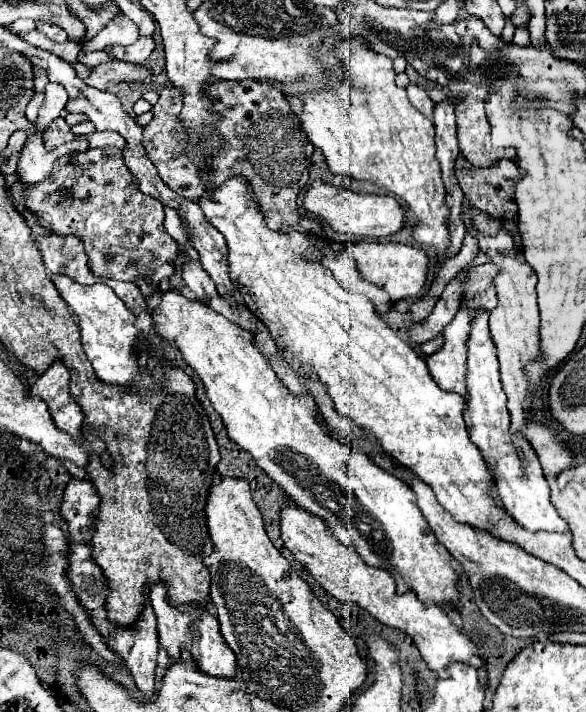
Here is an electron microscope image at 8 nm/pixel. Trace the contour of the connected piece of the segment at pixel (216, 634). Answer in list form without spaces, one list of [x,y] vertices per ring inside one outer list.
[[[155,583],[149,599],[153,605],[153,611],[157,615],[157,631],[159,631],[159,647],[167,651],[169,659],[173,663],[177,663],[181,659],[181,651],[189,651],[189,655],[193,657],[193,661],[197,663],[197,669],[203,671],[205,675],[211,677],[235,677],[235,669],[237,669],[237,659],[233,655],[233,651],[227,647],[221,631],[219,631],[219,623],[217,619],[207,611],[201,609],[197,605],[183,605],[183,607],[173,607],[167,601],[167,589],[163,589],[161,583]]]

